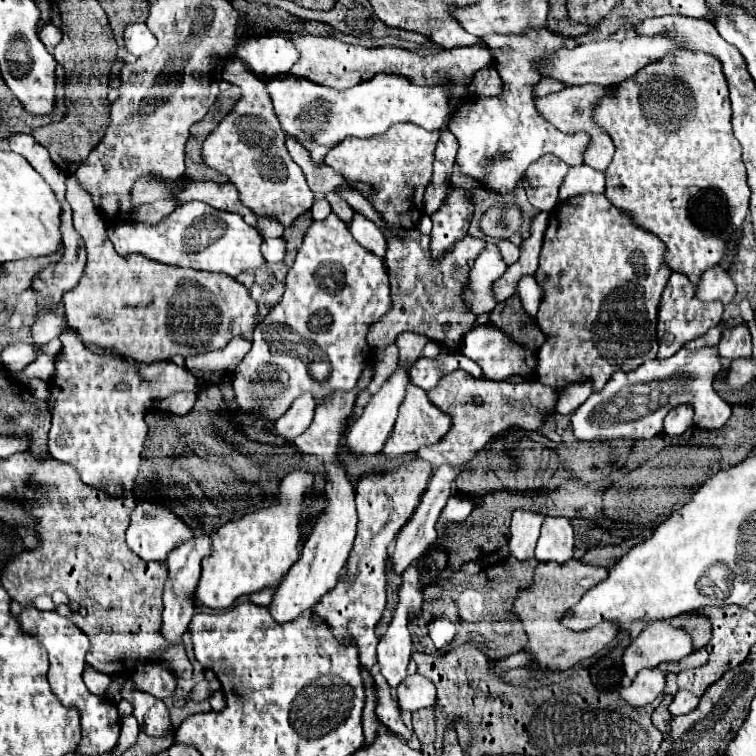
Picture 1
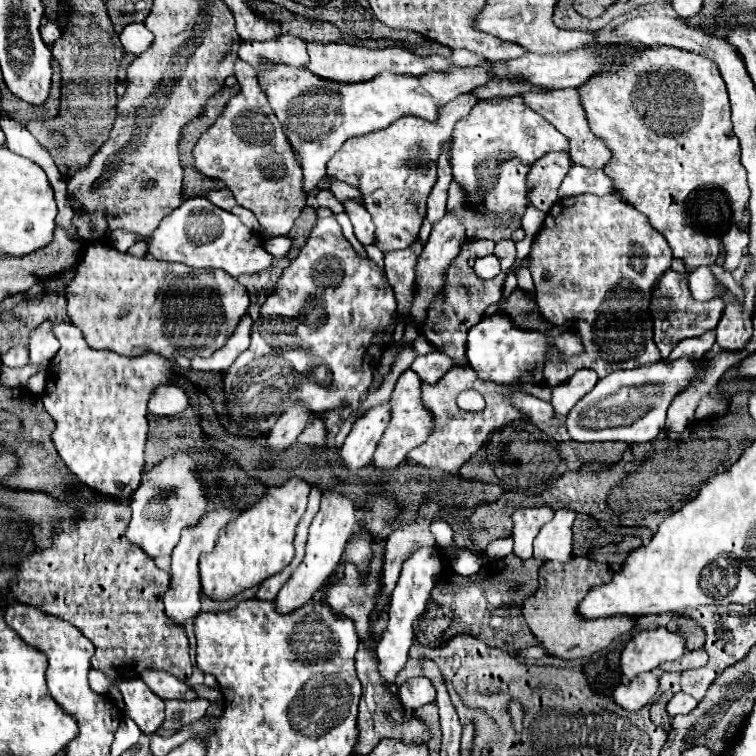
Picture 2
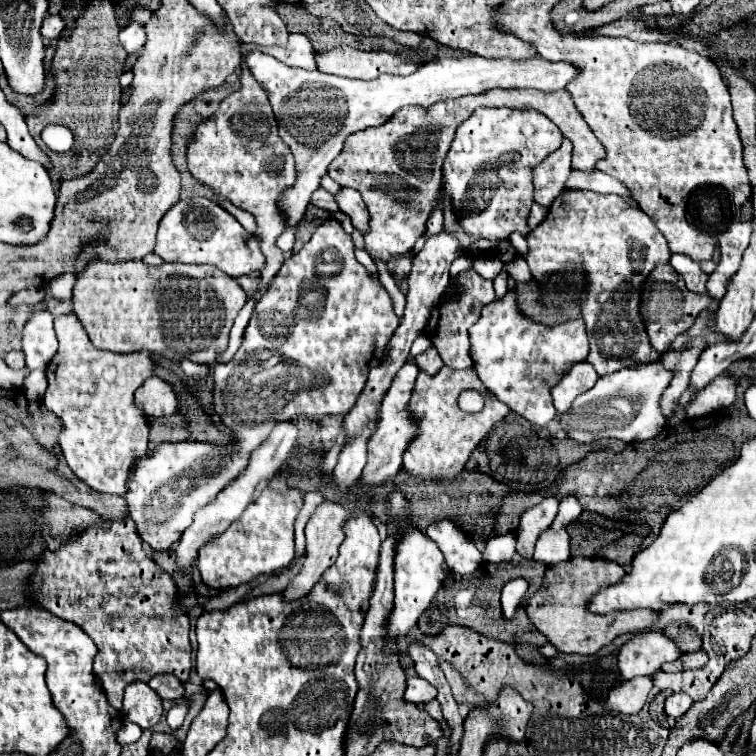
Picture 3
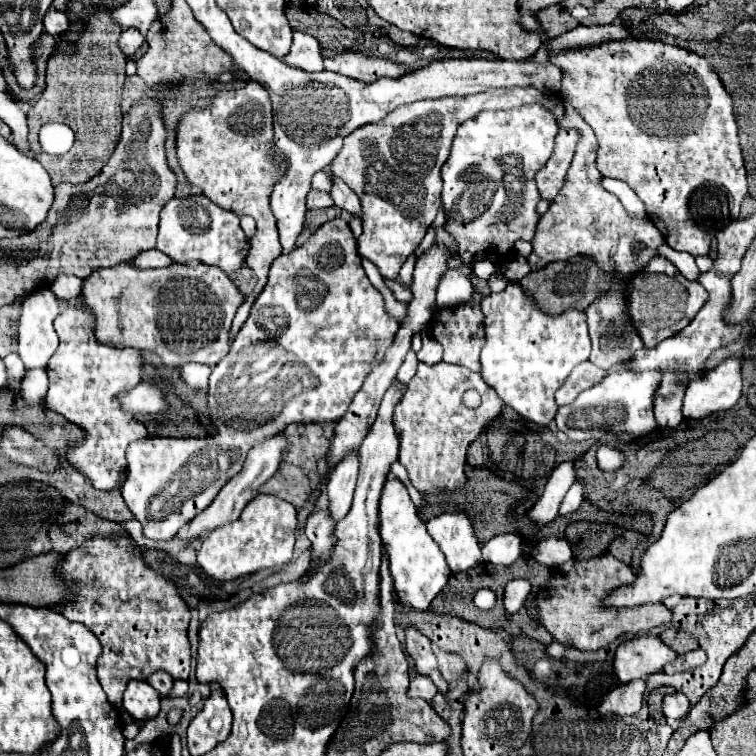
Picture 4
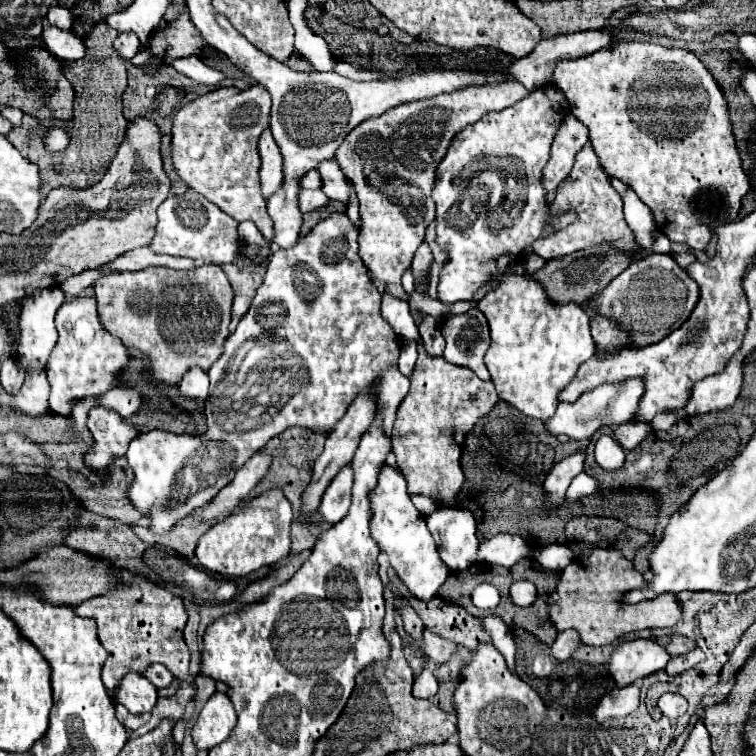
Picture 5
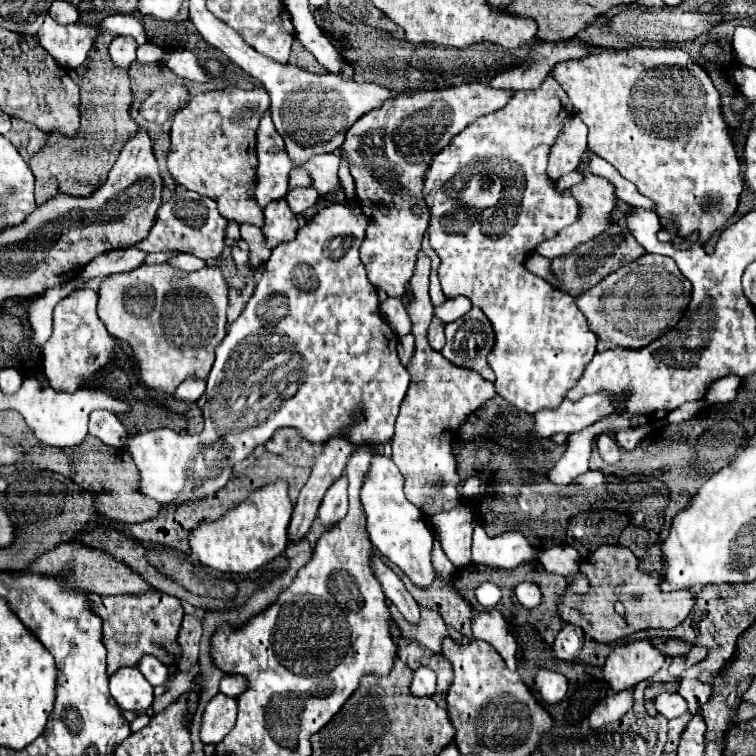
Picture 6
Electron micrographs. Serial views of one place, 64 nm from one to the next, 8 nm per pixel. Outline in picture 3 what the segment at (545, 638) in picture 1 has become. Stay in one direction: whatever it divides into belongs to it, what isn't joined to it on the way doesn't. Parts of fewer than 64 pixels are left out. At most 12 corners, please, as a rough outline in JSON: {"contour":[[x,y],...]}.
{"contour":[[604,558],[546,570],[528,600],[532,624],[568,654],[596,654],[660,614],[586,608],[626,570]]}

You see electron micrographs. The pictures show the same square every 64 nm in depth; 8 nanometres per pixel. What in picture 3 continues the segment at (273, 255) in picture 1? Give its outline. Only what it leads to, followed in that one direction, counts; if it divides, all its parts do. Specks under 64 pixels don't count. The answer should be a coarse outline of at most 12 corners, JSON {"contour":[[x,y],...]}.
{"contour":[[252,50],[298,180],[278,198],[292,252],[312,192],[348,134],[398,108],[490,88],[562,90],[544,58],[442,58],[362,82]]}

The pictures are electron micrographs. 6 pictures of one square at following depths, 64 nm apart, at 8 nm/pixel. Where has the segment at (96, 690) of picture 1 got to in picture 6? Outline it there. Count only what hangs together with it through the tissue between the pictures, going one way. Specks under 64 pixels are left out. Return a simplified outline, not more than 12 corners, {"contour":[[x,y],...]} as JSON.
{"contour":[[136,666],[110,676],[110,694],[122,710],[144,712],[154,700]]}

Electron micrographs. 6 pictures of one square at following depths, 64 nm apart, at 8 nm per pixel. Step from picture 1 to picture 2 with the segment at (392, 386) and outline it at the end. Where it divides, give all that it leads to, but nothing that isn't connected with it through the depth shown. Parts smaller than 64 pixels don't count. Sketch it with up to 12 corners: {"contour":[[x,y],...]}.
{"contour":[[388,402],[354,422],[340,456],[348,474],[370,464],[390,420]]}

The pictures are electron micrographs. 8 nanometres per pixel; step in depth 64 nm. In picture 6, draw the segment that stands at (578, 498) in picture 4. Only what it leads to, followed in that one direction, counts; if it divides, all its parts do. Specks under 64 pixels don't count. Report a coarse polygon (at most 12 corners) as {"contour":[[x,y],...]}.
{"contour":[[600,470],[578,476],[574,482],[594,488],[604,482],[604,474]]}

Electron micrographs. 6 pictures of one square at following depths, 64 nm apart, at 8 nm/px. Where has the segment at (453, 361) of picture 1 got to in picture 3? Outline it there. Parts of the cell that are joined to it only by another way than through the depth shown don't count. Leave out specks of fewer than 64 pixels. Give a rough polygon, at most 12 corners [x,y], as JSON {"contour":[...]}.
{"contour":[[430,346],[414,358],[426,374],[436,374],[442,368],[442,358]]}

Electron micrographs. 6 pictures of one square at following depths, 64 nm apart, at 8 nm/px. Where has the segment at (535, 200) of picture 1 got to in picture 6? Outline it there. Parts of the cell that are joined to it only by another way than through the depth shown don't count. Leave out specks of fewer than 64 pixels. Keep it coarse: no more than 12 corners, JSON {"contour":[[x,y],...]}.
{"contour":[[572,116],[548,162],[552,180],[576,170],[586,152],[586,124]]}

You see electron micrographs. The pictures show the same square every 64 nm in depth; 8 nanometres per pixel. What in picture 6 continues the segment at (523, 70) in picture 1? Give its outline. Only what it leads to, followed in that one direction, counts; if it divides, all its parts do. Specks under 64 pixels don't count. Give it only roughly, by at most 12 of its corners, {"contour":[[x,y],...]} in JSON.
{"contour":[[552,72],[424,178],[438,278],[492,322],[496,392],[556,408],[596,352],[530,274],[578,218],[546,174],[574,116]]}

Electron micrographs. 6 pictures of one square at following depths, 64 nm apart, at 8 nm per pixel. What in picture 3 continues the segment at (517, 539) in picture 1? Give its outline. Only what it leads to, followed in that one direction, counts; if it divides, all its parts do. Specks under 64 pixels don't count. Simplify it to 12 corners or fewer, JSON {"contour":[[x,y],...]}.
{"contour":[[550,494],[520,516],[516,550],[532,558],[538,534],[556,518]]}

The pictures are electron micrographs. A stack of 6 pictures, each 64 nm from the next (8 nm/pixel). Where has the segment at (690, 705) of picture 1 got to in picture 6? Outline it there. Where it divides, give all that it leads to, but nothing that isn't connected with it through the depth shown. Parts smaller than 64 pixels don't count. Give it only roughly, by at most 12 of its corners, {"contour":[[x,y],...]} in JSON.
{"contour":[[660,694],[654,704],[668,720],[686,712],[680,694]]}

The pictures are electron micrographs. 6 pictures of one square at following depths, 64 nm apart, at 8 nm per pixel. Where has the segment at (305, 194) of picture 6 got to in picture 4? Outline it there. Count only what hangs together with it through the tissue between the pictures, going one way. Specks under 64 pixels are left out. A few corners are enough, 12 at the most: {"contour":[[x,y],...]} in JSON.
{"contour":[[310,190],[306,208],[328,208],[332,198],[328,192]]}

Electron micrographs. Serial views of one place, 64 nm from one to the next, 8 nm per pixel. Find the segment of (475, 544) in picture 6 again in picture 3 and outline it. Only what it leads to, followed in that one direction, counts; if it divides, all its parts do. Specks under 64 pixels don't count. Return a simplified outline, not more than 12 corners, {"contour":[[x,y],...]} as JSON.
{"contour":[[514,534],[492,536],[486,562],[510,562],[516,554]]}

